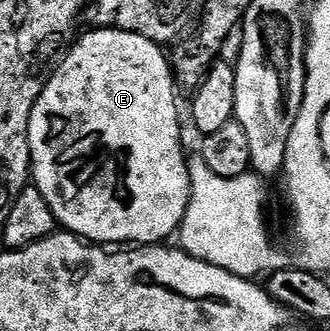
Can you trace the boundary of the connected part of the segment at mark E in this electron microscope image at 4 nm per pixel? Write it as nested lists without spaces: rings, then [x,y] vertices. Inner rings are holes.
[[[100,28],[97,30],[87,31],[87,36],[75,46],[74,49],[67,51],[61,57],[58,69],[53,69],[49,82],[44,86],[44,90],[40,94],[40,98],[36,102],[36,106],[32,110],[32,118],[30,119],[30,170],[32,173],[33,187],[40,190],[40,194],[44,194],[44,202],[48,202],[48,206],[52,210],[55,221],[65,231],[74,233],[75,236],[87,241],[93,242],[99,246],[158,246],[166,240],[170,235],[177,233],[182,226],[182,219],[188,210],[188,202],[190,201],[190,165],[188,163],[187,153],[182,153],[182,128],[178,125],[178,100],[174,97],[176,93],[176,81],[174,73],[171,69],[170,62],[165,52],[159,45],[152,43],[148,38],[140,38],[140,34],[132,34],[131,32],[121,32],[115,28]]]

